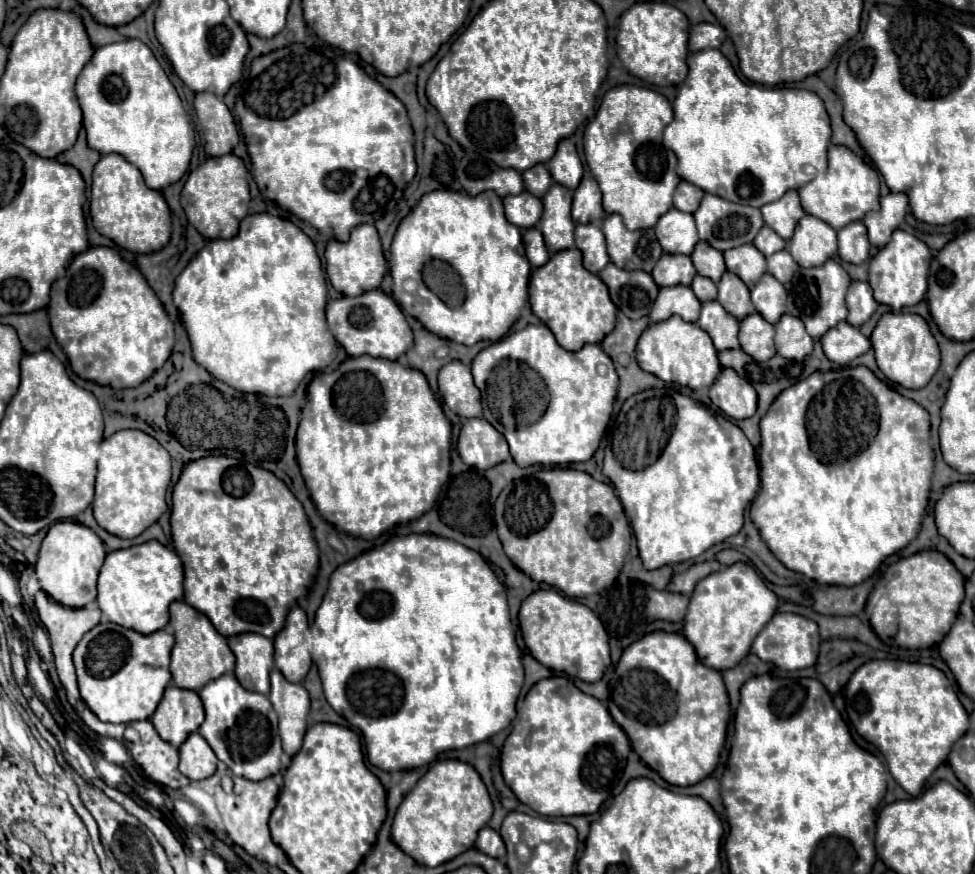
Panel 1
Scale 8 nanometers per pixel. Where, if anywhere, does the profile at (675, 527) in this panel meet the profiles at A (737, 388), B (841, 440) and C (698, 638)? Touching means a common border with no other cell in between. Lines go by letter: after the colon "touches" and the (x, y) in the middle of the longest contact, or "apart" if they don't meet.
A: touches (720, 413)
B: touches (759, 481)
C: apart

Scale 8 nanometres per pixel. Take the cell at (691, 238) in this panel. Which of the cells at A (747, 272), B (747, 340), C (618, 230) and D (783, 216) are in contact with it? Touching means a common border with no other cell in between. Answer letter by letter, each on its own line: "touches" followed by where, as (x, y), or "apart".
A: apart
B: apart
C: touches (657, 240)
D: apart

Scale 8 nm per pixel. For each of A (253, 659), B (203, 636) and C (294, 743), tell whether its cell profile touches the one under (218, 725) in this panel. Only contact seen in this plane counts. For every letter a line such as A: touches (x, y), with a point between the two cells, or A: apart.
A: touches (245, 688)
B: touches (214, 679)
C: touches (278, 731)

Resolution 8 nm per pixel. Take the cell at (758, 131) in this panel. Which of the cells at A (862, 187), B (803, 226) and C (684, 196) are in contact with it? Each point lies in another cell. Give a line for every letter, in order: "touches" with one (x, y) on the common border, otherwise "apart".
A: touches (826, 161)
B: apart
C: touches (693, 184)

